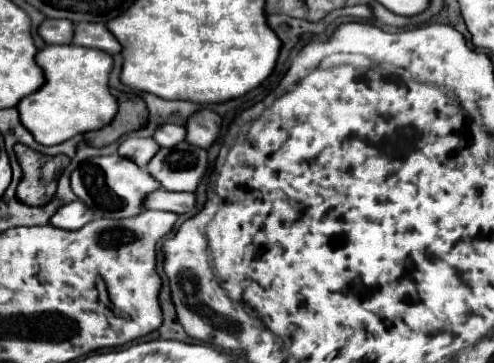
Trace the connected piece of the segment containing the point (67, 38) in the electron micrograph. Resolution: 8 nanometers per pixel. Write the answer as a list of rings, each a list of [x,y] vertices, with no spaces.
[[[44,19],[38,27],[38,35],[46,43],[72,43],[74,23],[68,19]]]

